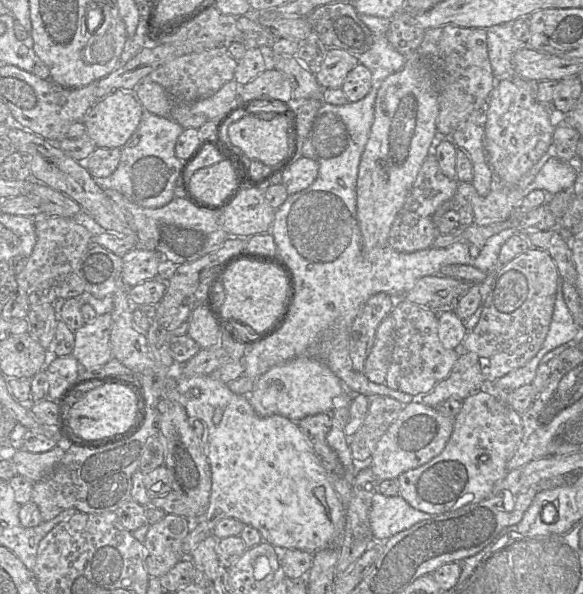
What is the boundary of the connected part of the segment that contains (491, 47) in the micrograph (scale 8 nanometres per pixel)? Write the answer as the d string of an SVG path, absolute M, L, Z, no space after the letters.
M506 22L486 29L488 57L496 78L516 75L513 72L513 55L528 46L515 37L512 23Z

